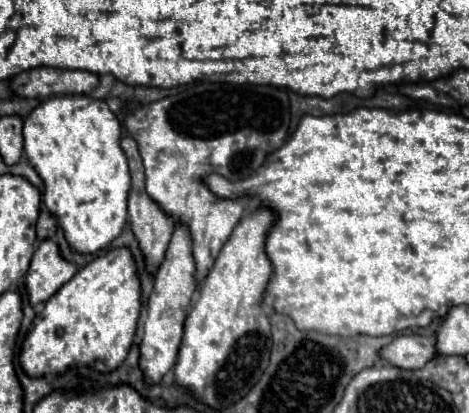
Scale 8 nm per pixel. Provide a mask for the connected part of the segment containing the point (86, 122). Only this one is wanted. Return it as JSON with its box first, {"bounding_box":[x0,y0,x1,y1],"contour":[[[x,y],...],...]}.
{"bounding_box":[24,97,130,253],"contour":[[[52,97],[40,103],[24,121],[24,155],[44,181],[42,203],[64,231],[68,245],[78,253],[98,253],[106,249],[128,221],[126,201],[130,173],[126,155],[120,149],[120,131],[120,121],[108,109],[106,101],[88,97]]]}

